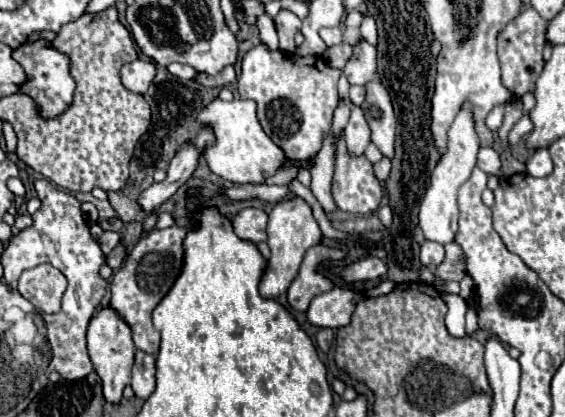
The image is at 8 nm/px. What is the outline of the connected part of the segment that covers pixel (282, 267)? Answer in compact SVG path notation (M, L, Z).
M290 195L290 199L280 201L272 211L270 211L270 221L268 221L268 245L272 251L272 257L268 259L268 271L264 273L260 281L260 293L264 297L280 297L282 293L288 291L290 283L298 275L300 263L306 255L306 251L312 245L318 245L322 241L322 231L312 215L312 207L296 195Z

